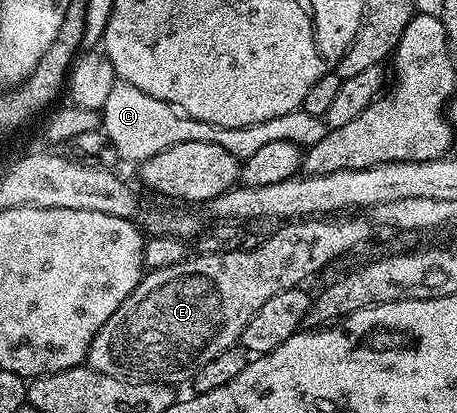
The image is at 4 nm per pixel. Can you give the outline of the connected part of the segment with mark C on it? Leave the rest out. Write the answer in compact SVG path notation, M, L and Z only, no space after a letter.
M118 80L114 88L110 88L110 96L102 111L102 129L114 144L114 148L118 148L120 157L125 163L145 162L150 160L150 156L158 156L158 152L166 152L166 148L174 144L187 142L222 144L226 152L243 160L254 156L254 152L259 152L265 144L270 144L274 140L290 140L301 148L307 148L318 144L318 140L322 140L322 136L326 136L329 132L328 123L323 117L311 115L303 108L286 112L286 116L274 116L274 120L262 120L262 124L250 124L246 128L226 127L216 130L215 124L177 118L175 113L165 109L162 102L154 96L146 96L146 92L134 88L134 84L126 84Z

